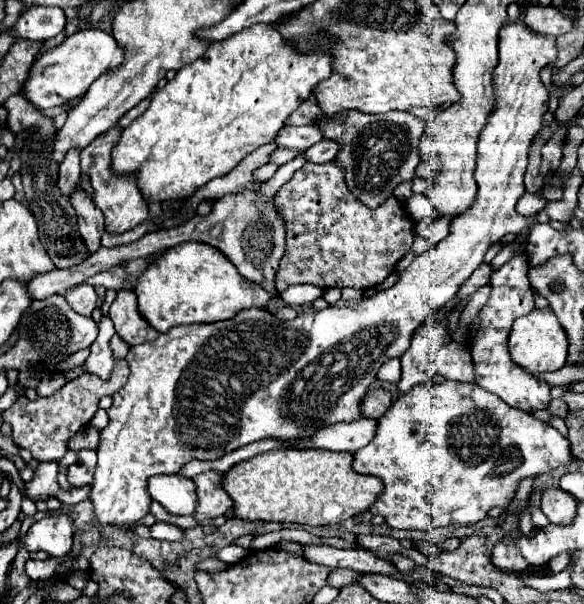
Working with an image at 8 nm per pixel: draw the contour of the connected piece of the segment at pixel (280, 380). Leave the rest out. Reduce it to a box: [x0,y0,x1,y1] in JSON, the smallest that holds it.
[55,18,555,578]

